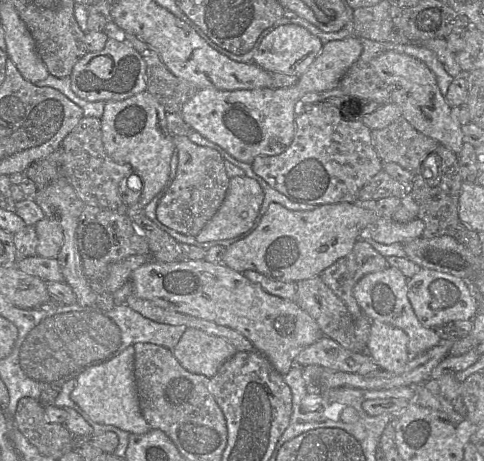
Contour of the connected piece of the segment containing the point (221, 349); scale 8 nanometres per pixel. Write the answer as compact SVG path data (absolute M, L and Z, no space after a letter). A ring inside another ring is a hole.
M187 327L172 353L183 368L194 374L212 378L222 364L236 354L238 350L222 337L209 335L199 329Z

